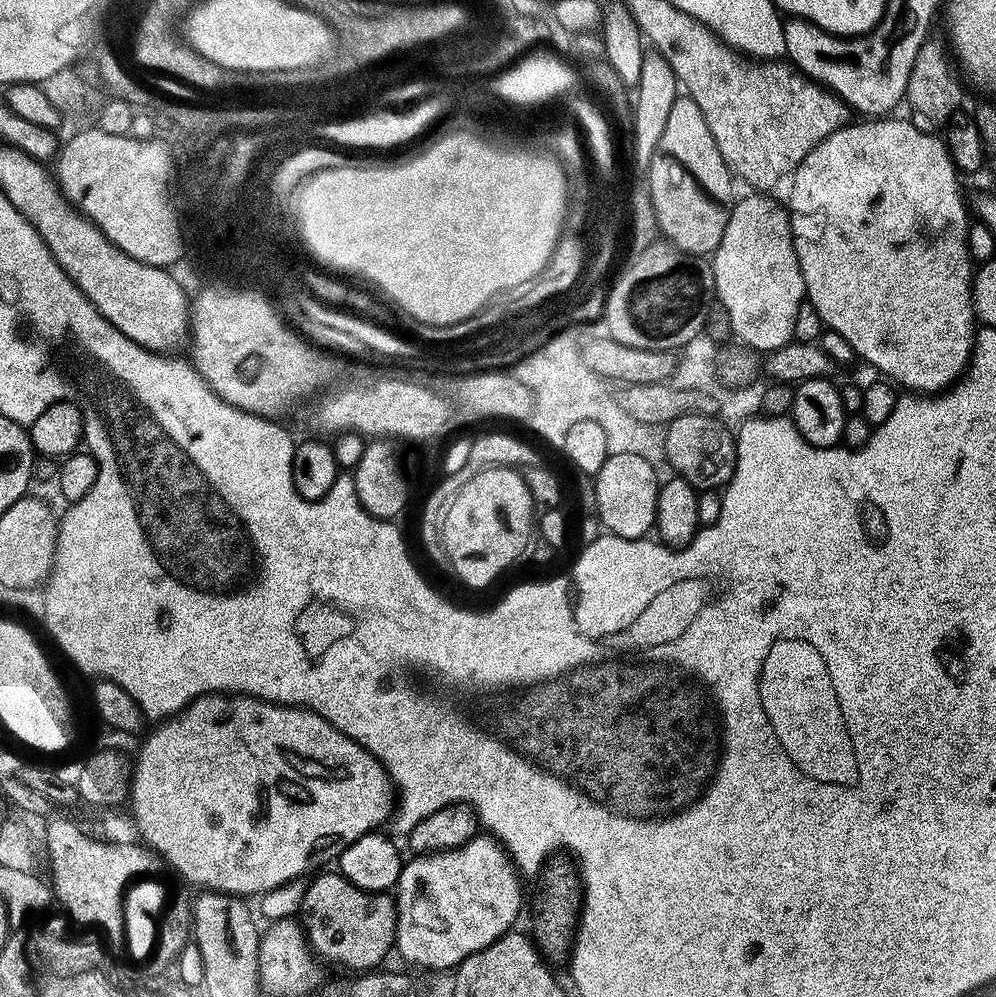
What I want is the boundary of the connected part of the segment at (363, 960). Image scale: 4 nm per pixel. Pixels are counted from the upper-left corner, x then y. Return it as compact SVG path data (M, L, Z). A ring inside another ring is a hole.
M324 870L307 881L304 897L300 903L298 923L303 928L306 940L318 940L318 942L308 942L308 945L321 961L333 960L344 968L353 968L353 973L364 974L369 970L379 969L386 952L394 948L396 902L388 892L367 892L351 884L347 878L340 875L339 871Z

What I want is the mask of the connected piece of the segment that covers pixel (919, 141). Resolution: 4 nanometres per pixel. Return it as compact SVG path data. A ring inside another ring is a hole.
M868 118L865 119L865 124L849 123L830 134L830 138L826 138L818 146L814 146L814 150L806 154L806 158L790 177L792 193L786 199L786 207L792 221L792 241L804 279L804 294L820 315L821 325L842 334L842 338L850 342L853 353L859 359L861 356L866 363L873 364L881 372L877 372L881 377L895 382L901 389L904 387L904 390L912 394L939 394L951 388L964 375L968 359L972 357L974 261L968 254L970 208L966 200L964 204L964 196L960 193L961 177L956 171L956 163L950 158L947 143L939 135L918 130L911 119L892 119Z

